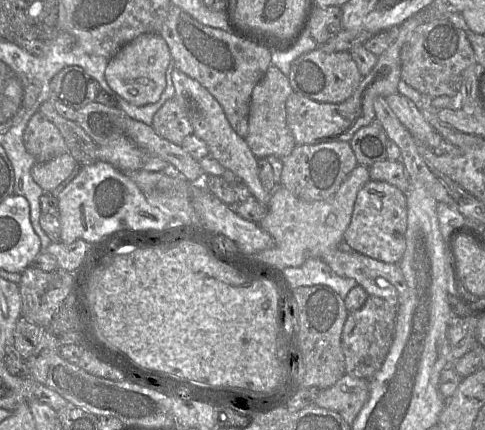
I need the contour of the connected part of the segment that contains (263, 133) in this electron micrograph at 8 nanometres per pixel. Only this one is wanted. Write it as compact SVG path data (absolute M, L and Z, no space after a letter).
M272 64L253 88L249 106L248 134L245 141L257 159L265 159L267 156L283 159L296 147L296 142L287 126L285 110L286 100L292 93L288 77Z

